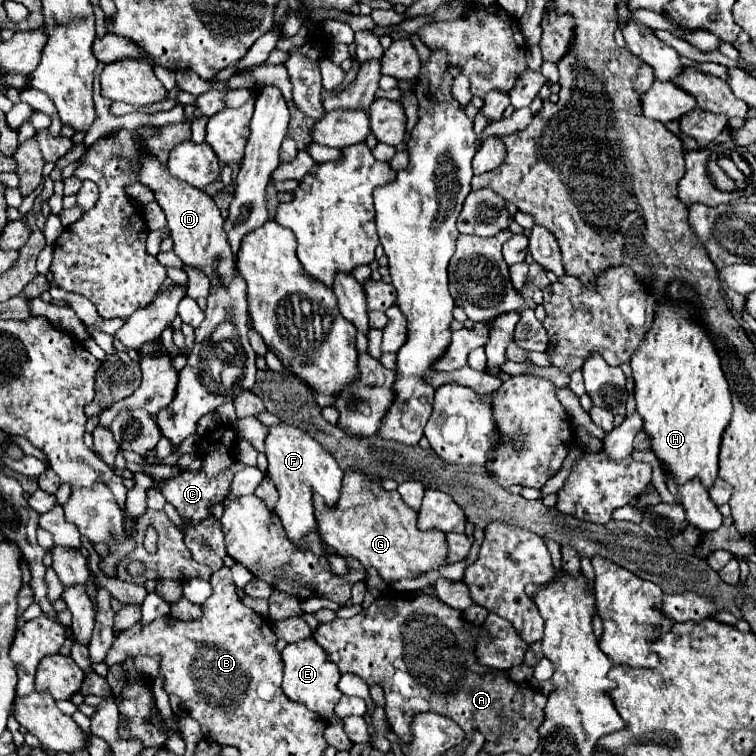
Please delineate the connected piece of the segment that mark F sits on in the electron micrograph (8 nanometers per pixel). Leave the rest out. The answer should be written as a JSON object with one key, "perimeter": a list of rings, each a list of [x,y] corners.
{"perimeter":[[[277,423],[269,427],[265,437],[265,455],[269,461],[269,479],[275,483],[279,491],[279,501],[275,505],[275,513],[283,521],[287,537],[297,547],[307,547],[313,553],[321,553],[321,541],[317,537],[317,521],[313,515],[313,491],[317,491],[327,505],[335,505],[339,499],[339,489],[343,481],[343,469],[337,465],[333,455],[325,451],[311,435],[301,431],[289,423]]]}

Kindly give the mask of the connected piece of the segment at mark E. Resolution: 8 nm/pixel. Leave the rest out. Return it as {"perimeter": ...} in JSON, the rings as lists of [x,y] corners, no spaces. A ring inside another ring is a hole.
{"perimeter":[[[313,639],[289,643],[281,651],[281,661],[285,663],[283,665],[283,683],[281,683],[283,693],[291,701],[305,705],[313,713],[319,713],[323,719],[331,719],[333,707],[337,705],[337,701],[341,697],[341,691],[337,689],[337,681],[341,679],[341,673],[339,673],[339,669],[335,669],[335,665],[331,665],[331,661],[327,661],[327,653],[323,653],[323,647],[319,647]]]}

